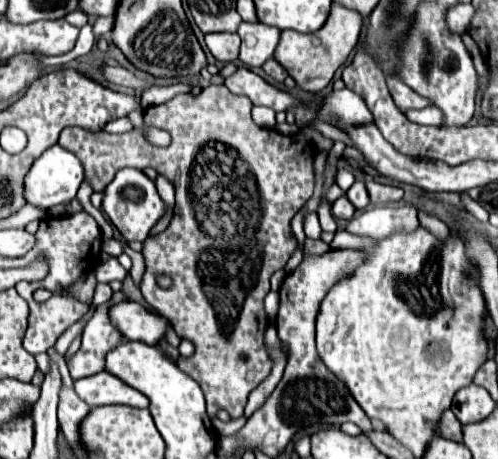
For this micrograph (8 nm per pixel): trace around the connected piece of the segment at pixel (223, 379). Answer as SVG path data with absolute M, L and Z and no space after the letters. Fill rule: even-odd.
M211 84L211 86L207 86L207 88L203 88L203 92L201 92L201 94L197 94L197 96L191 96L191 94L177 94L177 96L175 96L175 98L171 98L171 100L169 100L169 102L165 102L165 104L159 104L159 106L149 106L149 108L147 108L147 110L145 110L145 118L143 118L143 120L145 120L145 126L149 126L149 128L161 128L161 130L167 130L167 132L169 132L169 134L171 134L171 144L169 144L169 146L167 146L167 148L159 148L159 146L153 146L153 144L149 144L149 142L147 142L147 136L145 136L145 132L141 132L141 128L133 128L133 130L131 130L131 132L127 132L127 134L107 134L107 132L89 132L89 130L85 130L85 128L77 128L77 126L73 126L73 128L65 128L65 130L63 130L63 132L61 132L61 138L59 138L59 144L63 144L63 146L65 146L65 148L67 148L67 150L71 150L71 152L73 152L73 154L79 154L79 160L81 160L81 162L83 162L83 166L85 166L85 170L87 170L87 174L85 174L85 178L87 178L87 180L89 180L89 182L91 182L91 186L93 186L93 190L97 190L97 192L101 192L101 190L103 190L103 188L105 188L105 186L107 186L107 184L109 184L109 182L111 182L111 180L113 180L113 178L115 178L115 174L117 174L117 172L119 172L119 170L121 170L121 166L153 166L153 168L155 168L155 170L157 170L157 172L159 172L159 174L163 174L163 176L165 176L165 178L167 178L167 180L169 180L169 182L171 182L171 184L173 184L173 186L175 186L175 202L177 202L177 204L175 204L175 216L173 216L173 220L171 220L171 224L169 224L169 228L167 228L167 230L163 230L163 232L161 232L161 234L157 234L157 236L153 236L153 238L147 238L147 240L145 240L145 246L143 246L143 256L145 256L145 264L147 264L147 270L145 270L145 274L143 274L143 280L141 280L141 292L143 292L143 296L145 296L145 300L147 300L147 302L149 302L149 304L151 304L151 306L153 306L153 310L155 310L155 312L157 312L157 314L161 314L161 316L165 316L165 318L169 318L169 322L171 322L171 326L173 326L173 330L175 330L175 332L177 332L177 334L179 334L179 336L181 336L181 338L189 338L189 340L191 340L191 342L193 342L193 344L195 344L195 354L193 354L193 356L189 356L189 358L183 358L183 356L181 356L181 358L179 358L179 360L177 360L177 366L179 366L179 368L181 368L181 370L183 370L183 372L187 372L187 374L191 374L191 378L195 378L195 380L197 380L197 382L199 382L199 386L201 386L201 390L203 390L203 394L205 394L205 400L207 400L207 414L209 414L209 416L211 416L211 418L215 418L215 416L217 416L217 412L219 412L219 410L227 410L227 412L229 412L229 414L231 414L231 418L239 418L239 416L243 416L243 408L245 408L245 404L247 404L247 396L249 396L249 394L251 394L251 390L255 390L255 388L257 388L257 386L259 386L259 384L261 384L261 382L263 382L263 380L265 380L265 378L267 378L267 376L269 376L269 372L271 372L271 366L273 366L273 362L271 362L271 358L269 358L269 356L267 356L267 350L265 350L265 342L263 342L263 334L265 334L265 328L267 328L267 314L265 314L265 310L263 310L263 298L265 298L265 294L267 294L267 292L269 292L269 278L271 278L271 274L273 274L273 272L275 272L275 270L281 270L281 268L283 268L283 266L285 266L285 264L287 264L287 260L289 260L289 258L291 258L291 254L293 254L293 250L295 250L295 248L297 248L297 242L295 242L295 236L293 236L293 232L291 232L291 218L293 218L293 216L295 216L295 214L297 214L297 210L301 210L301 208L303 208L303 206L305 206L305 202L307 202L307 200L309 200L309 198L311 198L311 196L313 196L313 190L315 190L315 168L313 168L313 160L315 160L315 150L317 150L317 148L315 148L315 146L313 146L313 144L309 144L309 140L307 140L307 138L305 138L305 134L303 134L303 132L301 132L301 130L299 130L299 132L297 132L297 134L293 134L293 136L285 136L285 134L279 134L279 132L277 132L277 130L273 130L273 128L259 128L259 126L257 126L257 124L255 124L255 122L253 122L253 118L252 118L252 116L251 116L251 110L252 110L252 108L253 108L253 104L252 104L252 102L251 102L251 100L249 100L249 98L247 98L247 96L237 96L237 94L231 94L231 92L229 92L229 90L227 90L227 86L225 86L225 84L217 84L217 86L215 86L215 84ZM207 142L221 142L221 144L225 144L225 146L227 146L227 148L235 148L235 150L237 150L237 154L239 154L239 158L241 158L241 160L243 160L243 162L245 162L245 164L247 164L247 166L249 166L249 170L251 170L251 174L245 174L245 178L241 178L241 174L239 174L239 172L237 172L237 170L239 170L239 168L237 168L237 166L239 166L239 162L231 162L231 166L229 166L229 160L227 160L227 158L223 158L223 154L217 154L217 156L215 156L215 160L213 160L213 162L207 162L207 166L219 166L219 180L213 180L213 184L215 184L215 182L217 182L217 186L219 186L219 184L221 184L221 186L219 186L219 192L217 192L217 190L203 190L203 194L205 194L205 200L203 200L203 198L201 198L201 190L199 190L199 188L195 188L195 166L197 166L197 154L199 154L199 152L201 152L201 148L203 148L203 146L205 146L205 144L207 144ZM237 174L239 174L239 178L237 178ZM229 176L233 176L233 178L237 178L237 180L239 180L239 186L233 186L233 184L229 184L229 182L231 182L231 180L233 180L233 178L229 178ZM211 192L213 192L213 200L215 200L215 198L217 198L217 200L215 200L215 216L207 216L207 214L201 214L201 216L199 216L199 214L197 214L197 208L195 208L195 206L199 206L199 210L203 210L203 212L209 212L209 208L211 208L211 200L209 200L209 198L211 198ZM215 194L219 194L219 196L215 196ZM157 274L167 274L167 276L171 276L171 278L173 278L173 286L171 286L171 288L167 288L167 290L165 290L165 288L159 288L159 286L157 286L157 282L155 282L155 276L157 276Z

